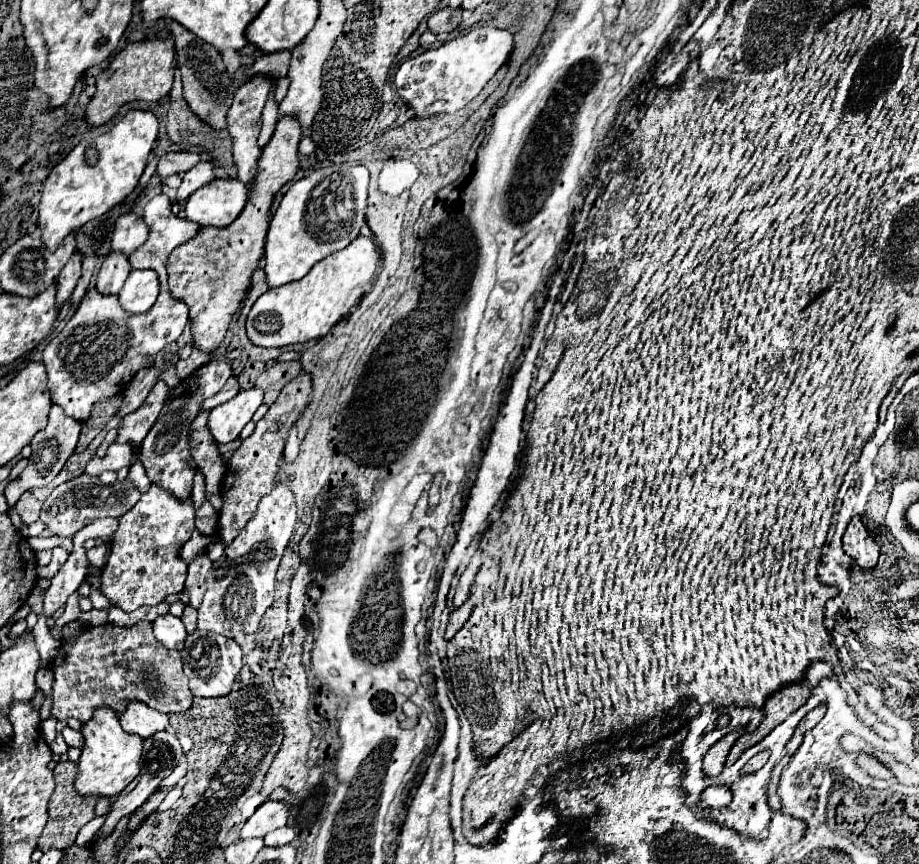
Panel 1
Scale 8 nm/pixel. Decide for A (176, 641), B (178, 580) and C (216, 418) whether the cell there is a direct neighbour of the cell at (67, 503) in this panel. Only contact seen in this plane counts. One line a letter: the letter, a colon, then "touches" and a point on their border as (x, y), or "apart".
A: apart
B: touches (131, 507)
C: apart

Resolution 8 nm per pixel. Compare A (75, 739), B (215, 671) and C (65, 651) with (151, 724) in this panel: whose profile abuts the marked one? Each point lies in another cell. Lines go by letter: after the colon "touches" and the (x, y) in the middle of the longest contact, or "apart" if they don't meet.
A: apart
B: apart
C: touches (147, 704)

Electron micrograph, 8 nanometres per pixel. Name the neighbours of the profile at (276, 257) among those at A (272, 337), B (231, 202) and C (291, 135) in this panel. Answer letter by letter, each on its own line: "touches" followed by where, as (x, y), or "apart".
A: touches (314, 264)
B: apart
C: touches (264, 241)

